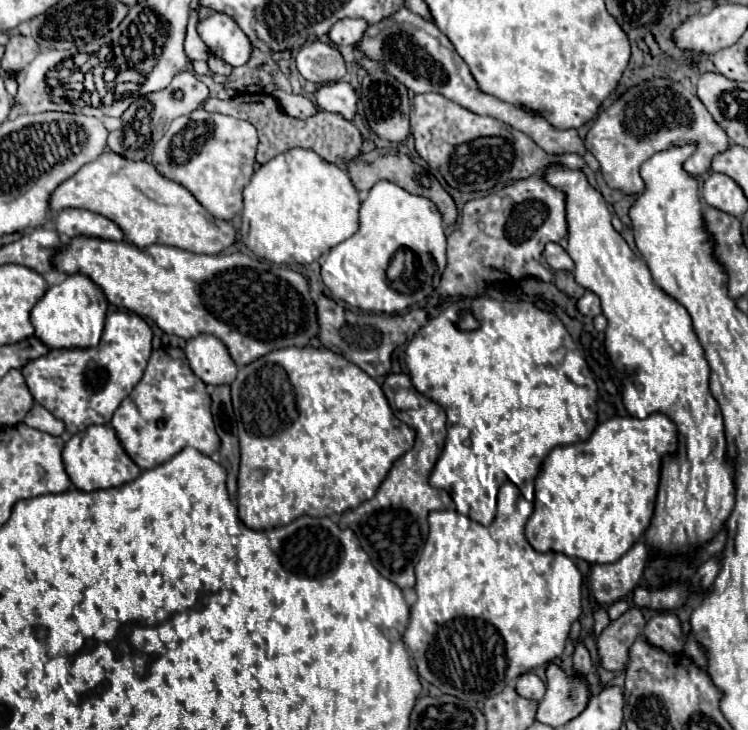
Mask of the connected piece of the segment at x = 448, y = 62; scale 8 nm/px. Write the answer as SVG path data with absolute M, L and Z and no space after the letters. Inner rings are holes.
M399 8L389 18L383 18L377 24L369 24L363 38L355 44L355 48L365 58L379 62L389 76L393 76L397 82L401 82L403 86L407 86L415 94L435 92L435 94L441 94L441 96L449 98L451 102L455 102L455 104L459 104L475 114L487 114L487 116L493 116L497 120L503 120L511 128L529 134L551 156L569 154L569 152L583 156L587 152L585 144L579 138L575 128L557 130L543 116L527 112L527 110L517 108L513 104L501 102L501 100L477 90L475 78L471 76L463 58L455 52L451 40L431 20L425 20L423 16L413 14L407 8Z

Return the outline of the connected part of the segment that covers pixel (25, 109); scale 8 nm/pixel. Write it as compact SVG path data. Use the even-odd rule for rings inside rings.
M41 50L39 56L23 70L19 78L17 94L13 96L13 106L9 120L17 118L19 114L35 114L47 110L71 110L63 104L51 104L49 94L45 94L45 74L57 66L62 59L60 50Z

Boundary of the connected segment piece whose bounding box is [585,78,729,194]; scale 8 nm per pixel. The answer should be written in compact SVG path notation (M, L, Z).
M653 78L653 80L641 82L633 88L629 88L621 98L617 98L607 110L603 110L593 120L585 138L587 138L587 150L601 164L601 174L603 174L607 186L613 190L621 190L623 194L645 192L645 182L639 176L639 166L661 150L667 150L671 146L693 144L695 152L689 156L689 160L683 162L683 170L691 176L701 176L701 174L709 172L709 162L711 162L713 154L719 154L721 150L729 148L729 138L727 138L725 130L721 130L721 126L717 126L717 122L713 122L713 116L705 110L703 102L697 98L695 90L689 88L687 84L671 80L671 78Z

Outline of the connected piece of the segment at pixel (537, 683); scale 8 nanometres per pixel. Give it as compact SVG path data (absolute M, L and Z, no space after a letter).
M529 672L529 674L523 674L521 678L517 678L515 690L517 690L517 694L523 696L523 698L527 698L527 700L537 700L537 702L539 702L539 700L543 698L543 694L545 694L545 684L541 682L541 678L539 678L537 674Z

